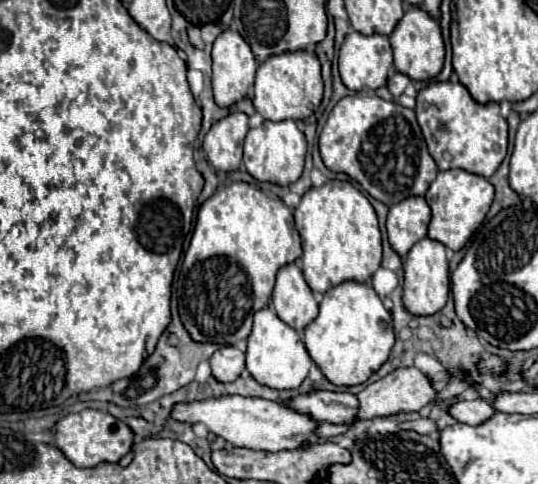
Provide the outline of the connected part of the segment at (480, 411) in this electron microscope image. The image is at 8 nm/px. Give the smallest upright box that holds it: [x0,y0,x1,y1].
[448,397,494,425]

